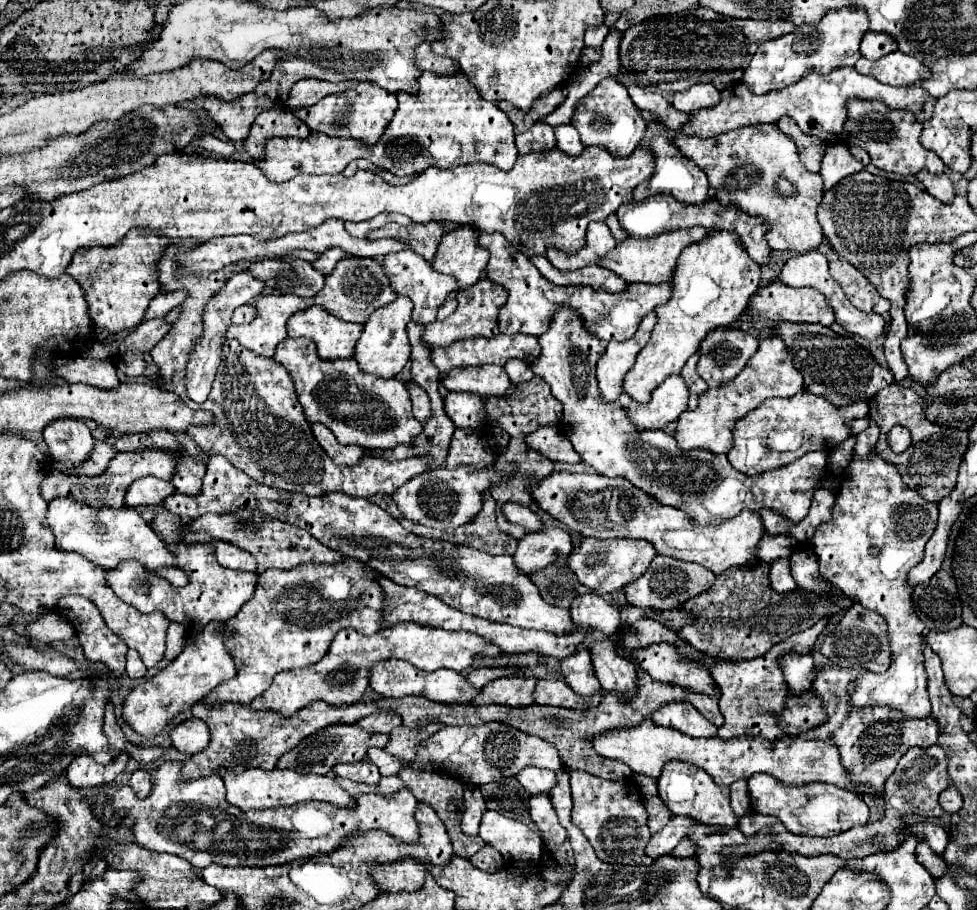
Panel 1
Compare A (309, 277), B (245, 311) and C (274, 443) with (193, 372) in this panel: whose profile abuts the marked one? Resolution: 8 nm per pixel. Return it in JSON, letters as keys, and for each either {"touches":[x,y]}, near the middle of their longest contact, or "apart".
{"A":{"touches":[256,276]},"B":{"touches":[236,308]},"C":{"touches":[216,372]}}

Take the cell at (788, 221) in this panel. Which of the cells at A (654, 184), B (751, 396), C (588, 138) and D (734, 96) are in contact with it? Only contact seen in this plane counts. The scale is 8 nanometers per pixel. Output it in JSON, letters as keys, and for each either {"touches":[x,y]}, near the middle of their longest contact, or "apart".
{"A":{"touches":[695,164]},"B":"apart","C":{"touches":[627,92]},"D":{"touches":[722,132]}}

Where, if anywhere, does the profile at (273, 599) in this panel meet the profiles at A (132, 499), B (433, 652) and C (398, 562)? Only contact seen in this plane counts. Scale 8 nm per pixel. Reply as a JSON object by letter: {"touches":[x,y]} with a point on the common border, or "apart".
{"A":"apart","B":{"touches":[319,659]},"C":{"touches":[363,562]}}

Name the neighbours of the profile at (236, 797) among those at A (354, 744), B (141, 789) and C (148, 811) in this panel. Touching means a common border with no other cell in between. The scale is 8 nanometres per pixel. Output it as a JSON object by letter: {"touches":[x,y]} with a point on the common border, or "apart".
{"A":{"touches":[302,772]},"B":"apart","C":{"touches":[277,806]}}

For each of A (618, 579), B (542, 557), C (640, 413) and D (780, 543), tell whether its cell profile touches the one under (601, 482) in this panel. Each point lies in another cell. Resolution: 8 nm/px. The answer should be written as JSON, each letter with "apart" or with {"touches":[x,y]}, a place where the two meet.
{"A":{"touches":[624,537]},"B":{"touches":[566,528]},"C":"apart","D":{"touches":[758,546]}}

